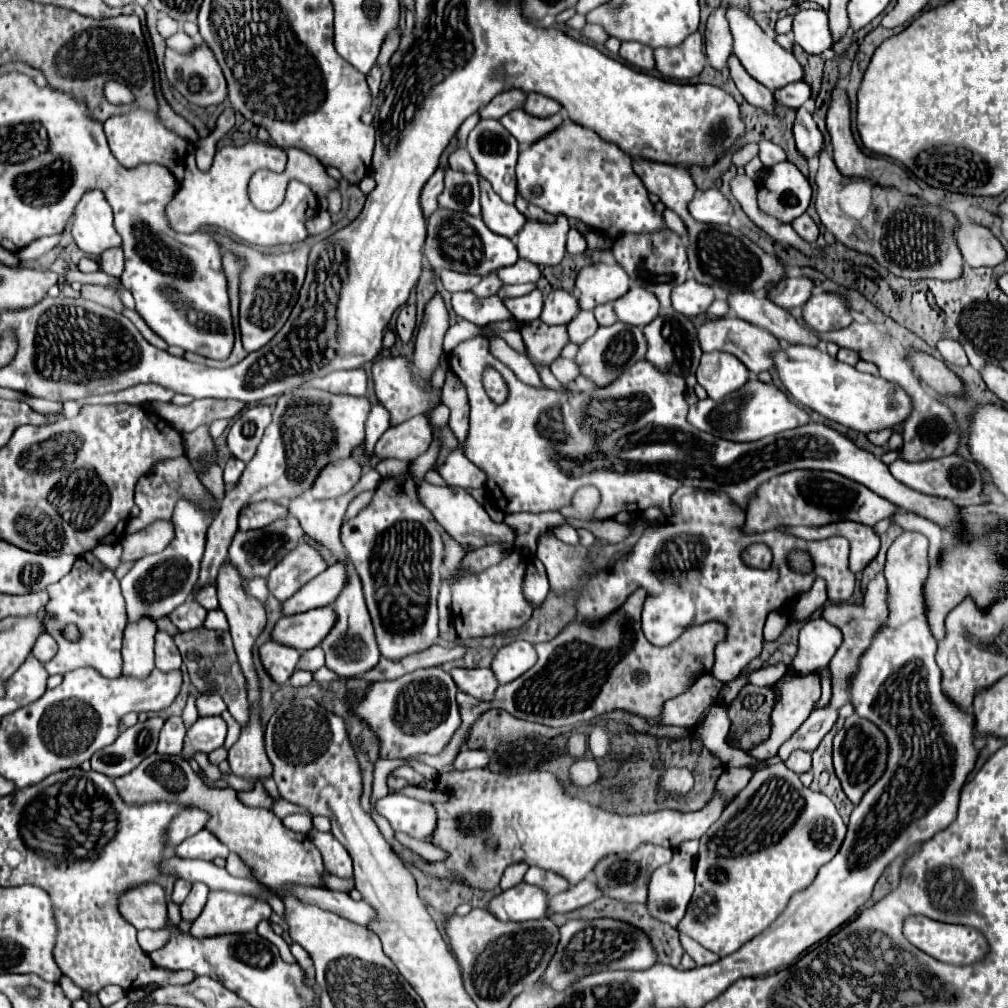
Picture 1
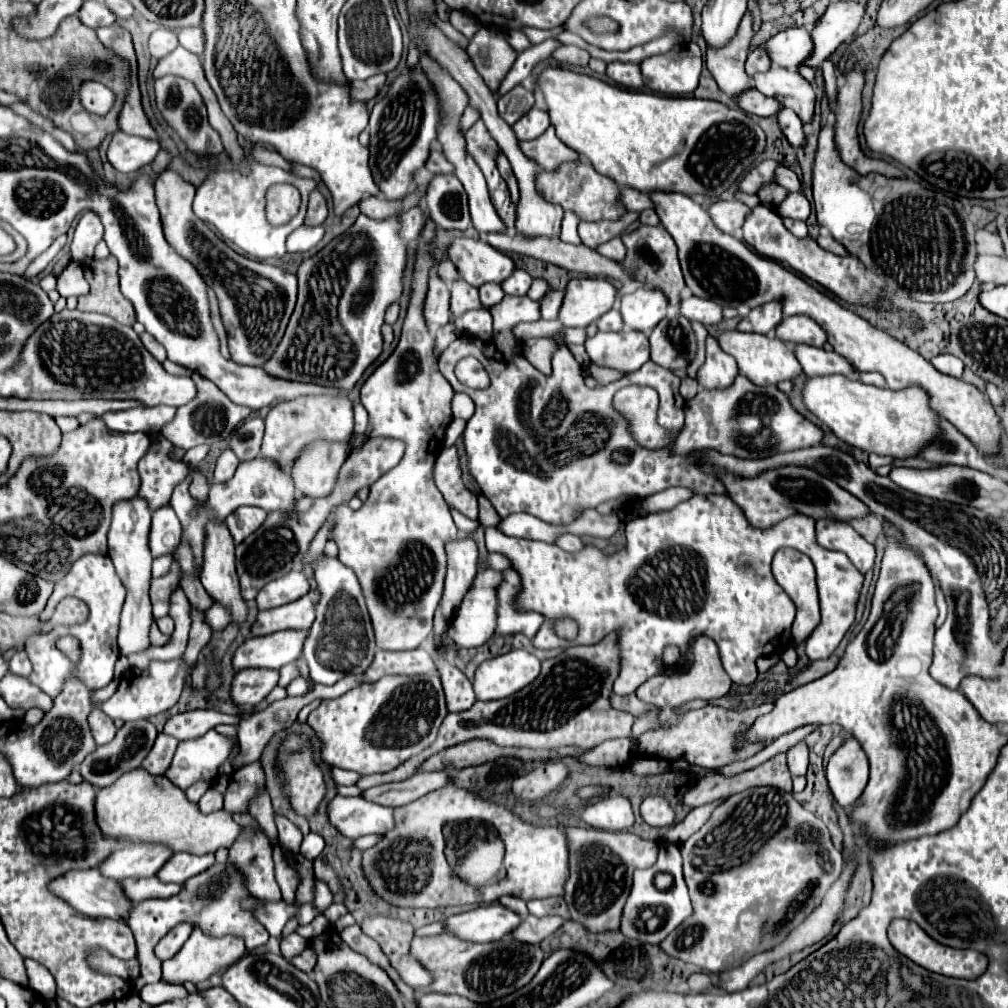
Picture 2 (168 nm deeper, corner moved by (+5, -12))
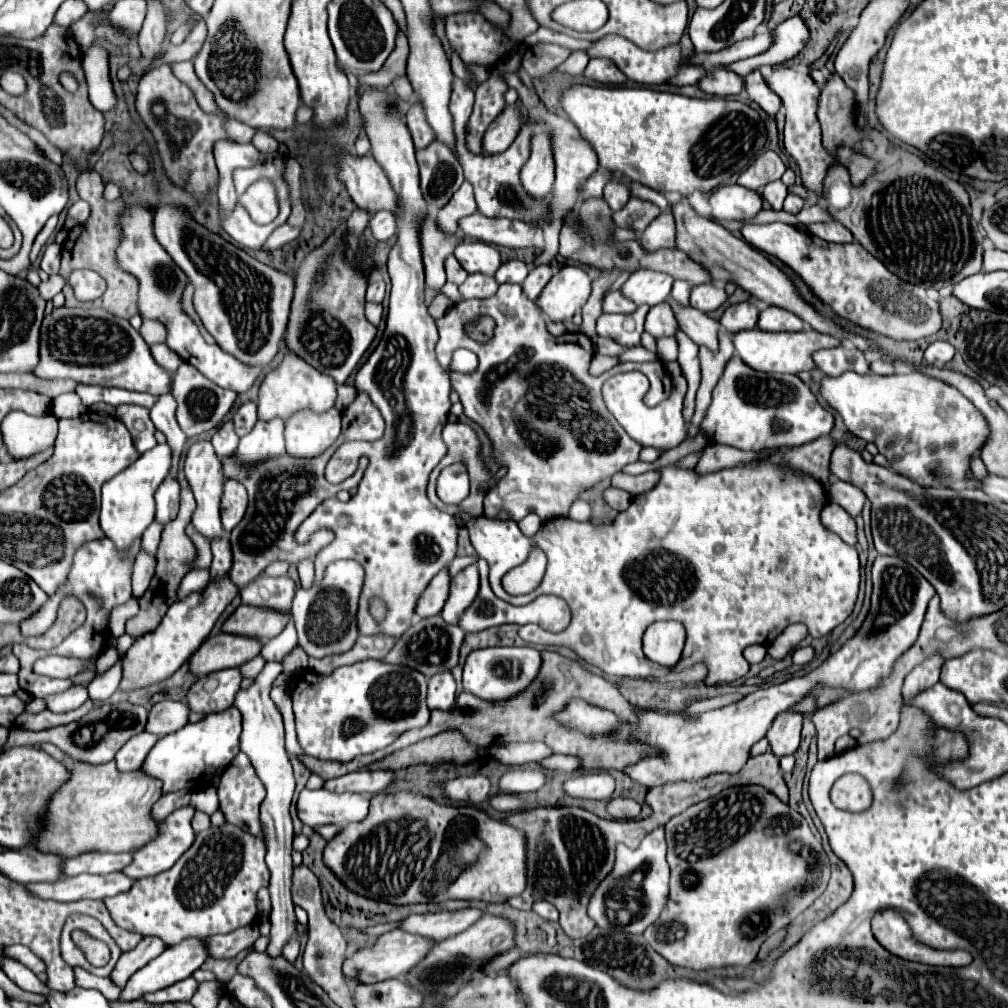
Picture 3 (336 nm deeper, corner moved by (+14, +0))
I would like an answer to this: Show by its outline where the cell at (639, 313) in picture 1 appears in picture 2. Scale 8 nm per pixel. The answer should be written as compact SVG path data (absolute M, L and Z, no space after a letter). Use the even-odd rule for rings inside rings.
M638 288L622 296L620 314L626 328L650 332L666 316L666 296L652 292L652 288Z

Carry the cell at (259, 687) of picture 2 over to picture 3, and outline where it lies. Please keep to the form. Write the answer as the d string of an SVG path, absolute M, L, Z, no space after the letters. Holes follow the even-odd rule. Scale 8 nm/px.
M227 668L201 676L189 688L185 704L189 706L191 712L201 712L201 714L223 712L229 706L233 706L239 684L241 684L241 674L237 668Z

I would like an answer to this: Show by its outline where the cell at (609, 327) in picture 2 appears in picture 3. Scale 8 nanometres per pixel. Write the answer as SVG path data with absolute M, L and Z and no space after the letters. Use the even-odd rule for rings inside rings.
M613 290L605 296L603 312L621 312L621 314L631 314L637 310L637 304L629 300L621 290Z

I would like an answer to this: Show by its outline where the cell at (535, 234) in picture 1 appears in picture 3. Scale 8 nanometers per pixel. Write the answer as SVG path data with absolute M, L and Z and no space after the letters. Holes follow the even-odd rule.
M537 130L533 134L531 158L525 168L521 168L521 182L523 188L537 198L551 194L555 182L555 160L551 150L551 134L547 130Z

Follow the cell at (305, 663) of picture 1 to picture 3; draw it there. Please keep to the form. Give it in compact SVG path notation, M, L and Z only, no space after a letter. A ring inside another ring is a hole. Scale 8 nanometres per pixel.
M255 656L253 660L241 664L241 666L239 666L239 672L241 672L243 678L255 678L257 672L261 672L263 666L265 666L265 660L263 660L261 656Z

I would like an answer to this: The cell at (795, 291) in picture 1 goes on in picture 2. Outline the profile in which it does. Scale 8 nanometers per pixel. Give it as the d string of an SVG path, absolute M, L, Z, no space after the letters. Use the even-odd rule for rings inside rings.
M768 302L768 304L762 304L762 306L750 310L750 314L744 320L740 320L740 324L736 328L740 332L768 334L782 322L782 318L784 318L782 316L782 302Z

